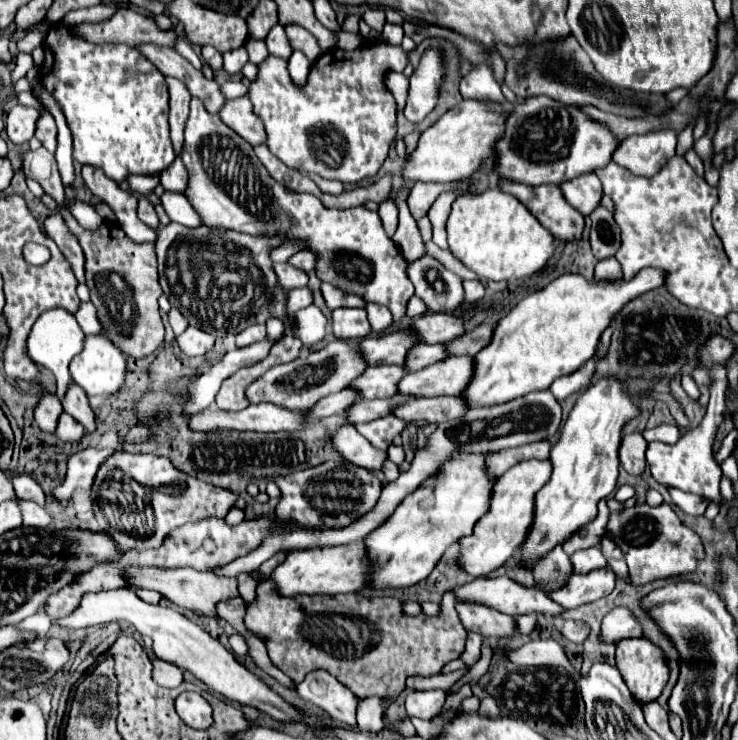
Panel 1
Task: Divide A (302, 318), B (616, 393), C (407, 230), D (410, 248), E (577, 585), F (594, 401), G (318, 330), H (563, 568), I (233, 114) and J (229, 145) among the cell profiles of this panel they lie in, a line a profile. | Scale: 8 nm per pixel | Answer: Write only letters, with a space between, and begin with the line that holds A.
A G
B F
C D
E
H
I
J

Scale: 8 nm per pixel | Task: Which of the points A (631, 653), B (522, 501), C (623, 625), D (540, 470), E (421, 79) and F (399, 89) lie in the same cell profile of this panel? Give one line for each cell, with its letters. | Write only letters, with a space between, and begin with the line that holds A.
A
B D
C
E
F

